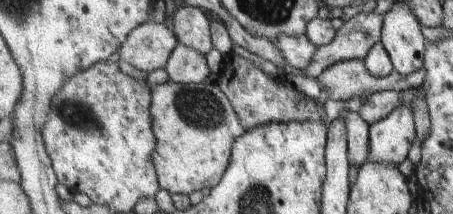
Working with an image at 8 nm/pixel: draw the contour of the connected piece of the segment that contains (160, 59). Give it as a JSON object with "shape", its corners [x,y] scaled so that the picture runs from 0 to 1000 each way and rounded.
{"shape":[[[325,103],[316,131],[298,140],[289,178],[280,178],[280,215],[269,215],[263,271],[307,327],[338,336],[366,318],[395,201],[389,150],[362,107]]]}

